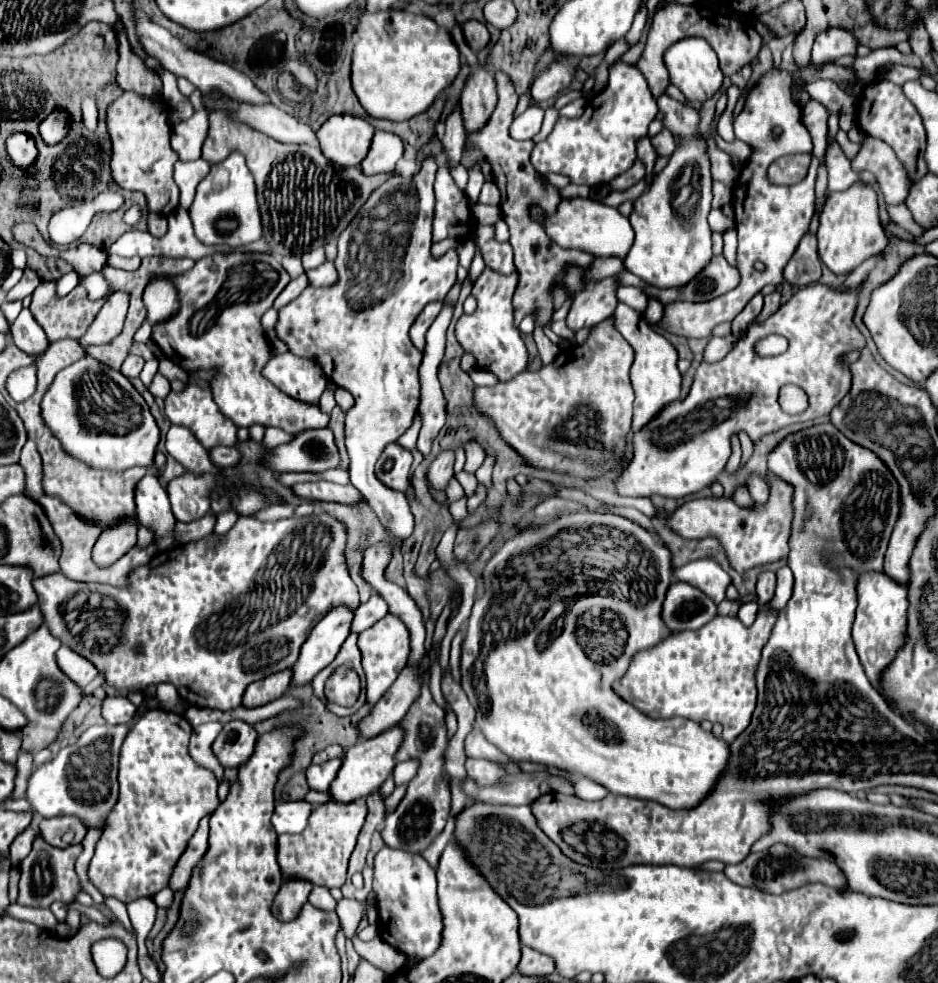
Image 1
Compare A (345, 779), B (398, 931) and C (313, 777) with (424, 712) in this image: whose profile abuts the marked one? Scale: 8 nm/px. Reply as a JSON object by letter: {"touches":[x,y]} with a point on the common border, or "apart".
{"A":{"touches":[399,744]},"B":{"touches":[403,850]},"C":"apart"}

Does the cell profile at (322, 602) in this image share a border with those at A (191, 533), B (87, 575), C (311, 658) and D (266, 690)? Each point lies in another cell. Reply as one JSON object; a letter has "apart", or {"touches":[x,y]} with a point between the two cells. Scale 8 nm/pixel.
{"A":{"touches":[196,540]},"B":{"touches":[106,583]},"C":{"touches":[314,625]},"D":{"touches":[258,680]}}

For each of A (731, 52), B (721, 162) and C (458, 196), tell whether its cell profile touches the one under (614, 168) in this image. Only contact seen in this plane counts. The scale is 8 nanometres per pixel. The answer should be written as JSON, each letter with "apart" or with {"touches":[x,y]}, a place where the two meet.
{"A":{"touches":[646,81]},"B":"apart","C":"apart"}

